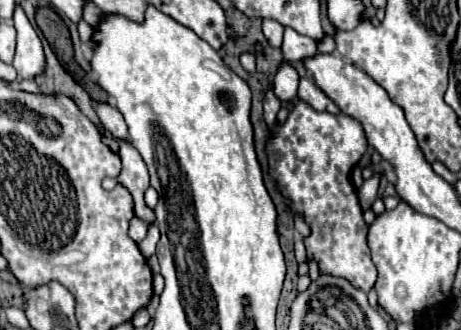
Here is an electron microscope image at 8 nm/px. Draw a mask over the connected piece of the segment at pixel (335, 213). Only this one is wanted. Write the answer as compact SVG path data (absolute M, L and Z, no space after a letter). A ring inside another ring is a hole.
M299 100L295 108L289 112L287 120L275 126L275 134L267 140L265 150L267 150L269 174L275 180L275 188L287 200L289 210L295 216L301 216L311 228L311 234L303 238L305 248L307 248L307 258L319 264L321 274L341 276L355 288L369 292L375 286L377 268L373 266L371 256L369 256L369 246L367 246L369 228L363 220L363 210L357 198L357 190L353 190L353 182L351 182L351 170L361 160L363 152L367 150L367 140L365 140L361 124L349 118L347 114L317 112Z

